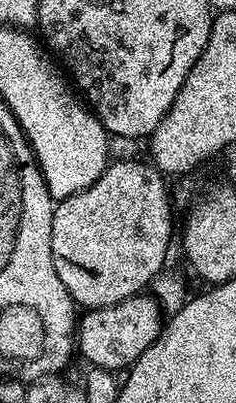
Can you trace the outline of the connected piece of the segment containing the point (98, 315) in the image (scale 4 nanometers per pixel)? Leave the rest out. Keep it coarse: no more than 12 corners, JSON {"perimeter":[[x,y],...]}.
{"perimeter":[[142,292],[86,309],[75,346],[121,372],[161,335],[160,303]]}

